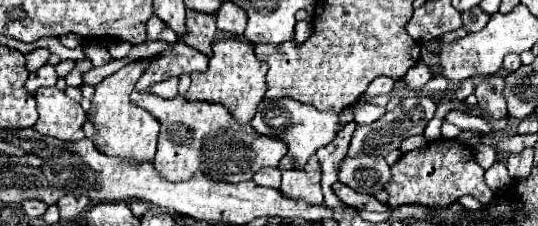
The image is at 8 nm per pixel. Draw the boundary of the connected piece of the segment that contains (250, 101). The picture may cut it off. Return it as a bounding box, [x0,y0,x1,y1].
[185,40,267,124]

